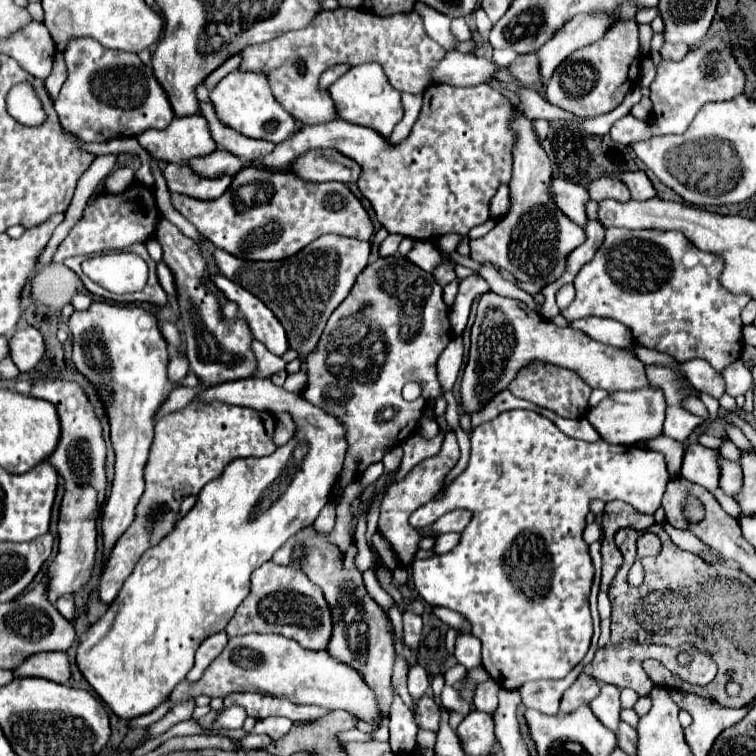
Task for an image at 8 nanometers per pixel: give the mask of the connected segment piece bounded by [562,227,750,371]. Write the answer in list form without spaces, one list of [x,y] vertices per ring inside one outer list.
[[[606,229],[606,239],[598,249],[596,257],[584,265],[574,279],[576,299],[570,307],[562,311],[568,321],[582,317],[614,317],[632,329],[636,343],[656,349],[674,357],[676,361],[704,359],[716,371],[722,371],[726,365],[740,357],[742,349],[742,321],[740,311],[750,301],[748,295],[732,295],[718,283],[722,261],[716,255],[696,251],[698,265],[684,267],[682,257],[686,251],[694,251],[694,245],[686,241],[680,231],[630,231],[630,229]]]

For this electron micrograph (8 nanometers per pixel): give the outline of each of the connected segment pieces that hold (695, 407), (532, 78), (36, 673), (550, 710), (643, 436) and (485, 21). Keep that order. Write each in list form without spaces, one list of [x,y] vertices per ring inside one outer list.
[[[690,397],[686,399],[686,401],[684,401],[684,407],[686,407],[691,413],[694,413],[694,415],[698,415],[706,421],[710,418],[707,409],[704,408],[703,402],[698,398]]]
[[[520,55],[520,57],[516,57],[516,61],[510,63],[508,69],[510,69],[512,77],[516,81],[520,81],[522,85],[532,85],[540,79],[536,55]]]
[[[34,653],[24,659],[24,665],[12,669],[14,677],[44,677],[54,683],[68,683],[70,679],[70,663],[66,653]]]
[[[572,671],[560,681],[530,681],[530,683],[524,683],[518,689],[522,703],[530,709],[540,711],[540,713],[556,715],[562,693],[576,681],[578,675],[580,675],[580,671]]]
[[[646,385],[644,389],[634,391],[616,391],[610,393],[604,401],[600,401],[596,407],[588,409],[586,419],[592,423],[592,427],[600,433],[600,437],[606,443],[620,443],[620,445],[634,445],[638,441],[654,439],[662,433],[664,423],[664,409],[666,403],[662,403],[662,393],[658,387]]]
[[[476,9],[476,25],[477,30],[481,34],[483,38],[487,38],[490,30],[492,29],[492,23],[490,23],[490,19],[486,17],[486,13],[482,11],[482,9]]]

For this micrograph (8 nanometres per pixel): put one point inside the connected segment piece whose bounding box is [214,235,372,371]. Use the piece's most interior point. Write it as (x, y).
(302, 291)

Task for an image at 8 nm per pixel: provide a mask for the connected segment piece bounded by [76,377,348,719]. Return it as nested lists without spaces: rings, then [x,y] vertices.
[[[254,377],[240,379],[236,381],[226,381],[226,383],[220,383],[220,385],[214,385],[214,393],[220,393],[222,395],[222,403],[230,403],[230,405],[246,405],[246,407],[254,407],[254,409],[262,409],[262,411],[270,411],[270,413],[292,413],[292,419],[296,423],[296,433],[294,437],[284,445],[284,447],[278,447],[270,457],[250,457],[250,459],[236,459],[232,461],[224,473],[210,481],[208,485],[204,485],[204,489],[198,493],[198,499],[196,499],[196,505],[174,525],[172,533],[168,533],[158,545],[150,547],[142,557],[140,561],[136,563],[132,575],[126,579],[120,595],[110,603],[108,611],[94,623],[88,627],[88,633],[86,633],[86,639],[80,641],[78,649],[76,649],[76,665],[80,669],[80,673],[86,677],[86,681],[94,687],[94,691],[100,695],[100,699],[120,717],[120,719],[132,719],[132,717],[138,717],[138,715],[144,715],[148,711],[152,711],[156,705],[160,705],[162,701],[168,699],[170,691],[188,675],[188,671],[192,669],[194,665],[194,653],[196,649],[200,647],[200,643],[218,633],[218,631],[224,631],[228,621],[232,619],[236,607],[244,601],[244,597],[248,595],[250,591],[250,575],[256,567],[260,567],[262,563],[270,561],[272,555],[292,537],[296,535],[300,529],[308,527],[314,523],[314,519],[318,517],[320,509],[328,503],[330,499],[330,493],[332,493],[332,487],[334,487],[334,479],[338,479],[340,471],[342,471],[342,461],[344,461],[344,455],[346,455],[346,449],[348,449],[348,441],[346,441],[346,427],[340,419],[336,419],[334,415],[330,413],[324,413],[320,407],[314,407],[310,405],[304,397],[300,397],[300,393],[288,393],[283,388],[275,386],[268,379],[258,379]]]

